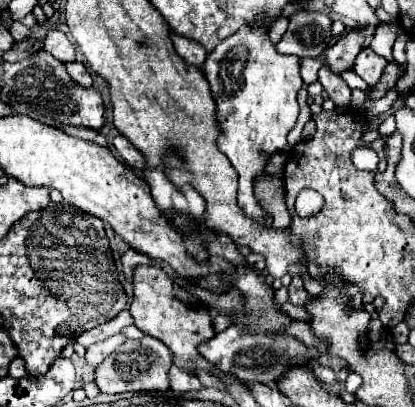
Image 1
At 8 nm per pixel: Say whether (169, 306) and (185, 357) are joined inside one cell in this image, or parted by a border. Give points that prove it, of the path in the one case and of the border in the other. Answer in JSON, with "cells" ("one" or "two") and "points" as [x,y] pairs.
{"cells":"one","points":[[169,333]]}

